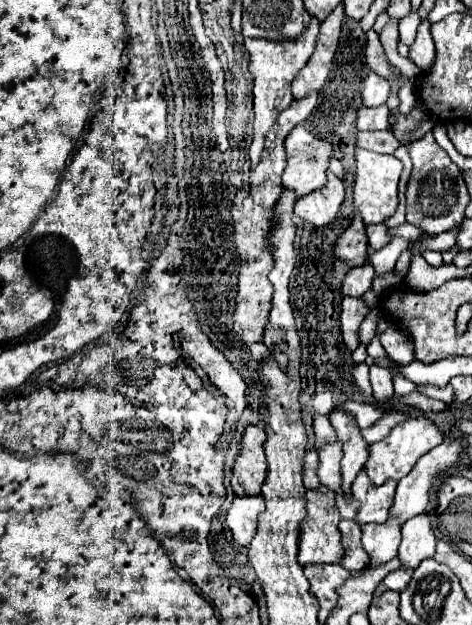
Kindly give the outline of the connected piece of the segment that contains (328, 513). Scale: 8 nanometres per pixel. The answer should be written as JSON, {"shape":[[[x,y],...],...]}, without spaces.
{"shape":[[[308,489],[308,521],[300,527],[300,551],[298,563],[300,565],[316,565],[316,563],[340,563],[344,557],[344,547],[340,541],[338,531],[340,513],[336,509],[336,493],[334,491],[318,491]]]}

